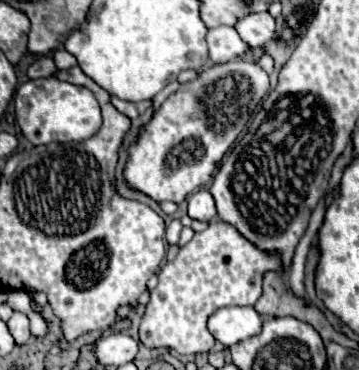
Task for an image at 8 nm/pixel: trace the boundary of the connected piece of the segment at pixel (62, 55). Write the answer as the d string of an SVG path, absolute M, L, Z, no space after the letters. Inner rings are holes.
M56 49L54 51L54 63L56 63L58 69L70 69L70 67L78 65L74 55L70 55L66 49Z

